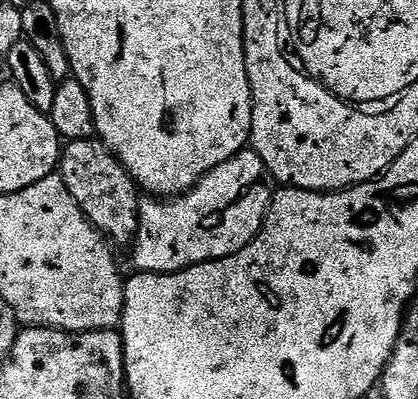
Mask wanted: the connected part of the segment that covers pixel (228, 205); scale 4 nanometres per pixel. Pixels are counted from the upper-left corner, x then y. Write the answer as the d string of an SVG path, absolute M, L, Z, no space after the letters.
M252 150L236 152L230 160L215 166L200 182L181 196L172 198L145 198L139 204L139 241L141 240L141 260L144 271L164 274L182 272L192 264L202 264L208 260L222 260L243 250L257 236L261 223L265 221L265 211L271 199L270 181L267 179L265 164L259 154Z

